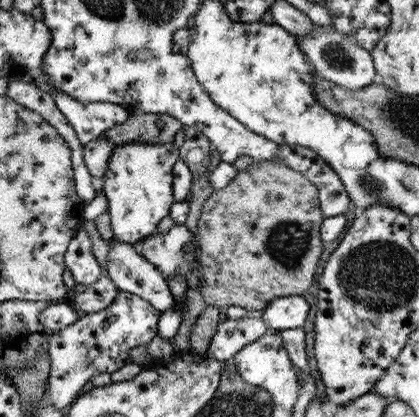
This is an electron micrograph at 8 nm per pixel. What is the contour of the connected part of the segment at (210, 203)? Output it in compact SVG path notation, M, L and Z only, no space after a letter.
M273 159L262 161L255 160L254 163L245 169L240 170L240 172L238 171L236 176L228 182L226 188L214 190L206 199L197 222L200 249L200 252L198 252L198 263L200 263L202 267L202 270L200 270L200 290L202 297L204 297L204 302L208 306L214 306L223 311L227 307L236 306L247 311L260 310L263 312L266 306L276 298L302 295L312 286L312 281L314 280L314 276L316 276L316 270L318 270L318 262L320 262L320 257L325 247L325 242L321 240L320 236L322 222L319 190L304 174L292 170L288 165L284 164L284 162L280 162L280 160Z

